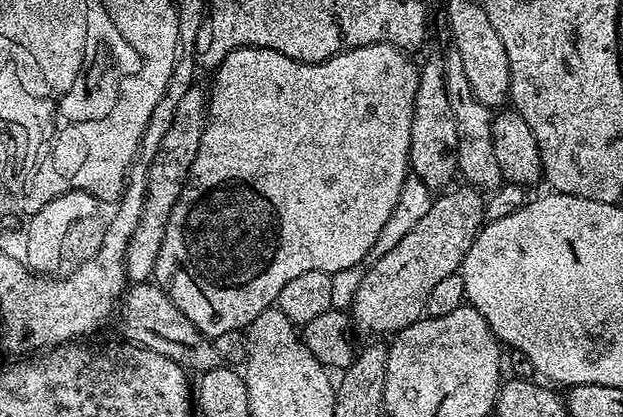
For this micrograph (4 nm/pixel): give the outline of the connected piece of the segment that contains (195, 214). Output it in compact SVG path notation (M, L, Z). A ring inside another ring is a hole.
M390 43L353 47L323 63L301 63L276 49L263 47L238 47L226 54L224 61L213 72L214 84L208 87L200 149L196 153L196 161L192 161L190 166L190 178L182 186L176 205L172 205L152 276L153 282L164 293L168 293L180 313L184 313L188 321L200 329L200 333L225 337L245 329L252 321L256 321L256 317L260 317L260 313L264 313L264 309L277 304L278 294L294 277L312 270L329 273L343 271L359 266L363 262L361 259L365 260L369 256L372 245L376 245L376 237L380 237L388 217L392 217L408 178L410 130L419 72L416 63L414 67L410 58L401 47L393 47Z

